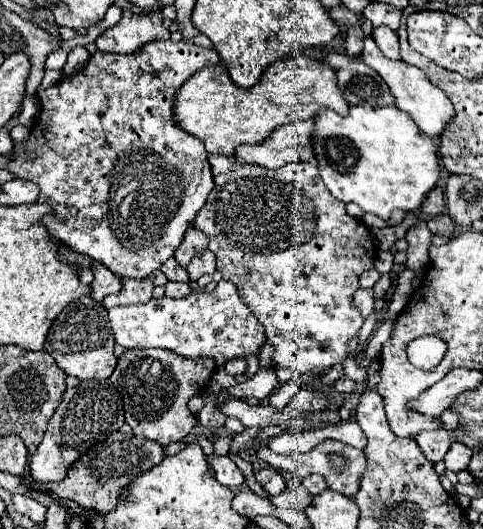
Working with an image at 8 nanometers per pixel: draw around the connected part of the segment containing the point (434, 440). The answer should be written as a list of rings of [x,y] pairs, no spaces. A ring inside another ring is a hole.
[[[444,429],[424,431],[424,433],[418,433],[414,439],[416,439],[418,447],[422,449],[422,453],[426,455],[426,459],[432,461],[432,463],[436,463],[436,461],[444,459],[444,455],[448,453],[450,443],[456,441],[458,431],[460,429],[454,429],[454,431],[444,431]]]

